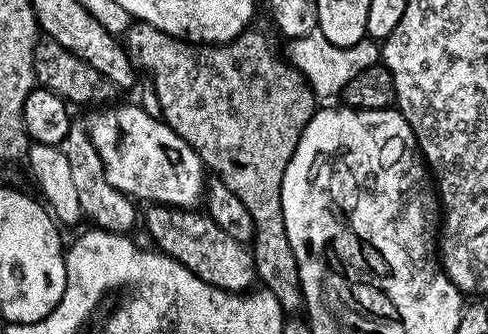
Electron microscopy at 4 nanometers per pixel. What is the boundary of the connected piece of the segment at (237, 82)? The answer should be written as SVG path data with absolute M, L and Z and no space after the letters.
M135 23L125 34L125 48L142 72L144 69L151 73L151 85L155 88L155 101L159 104L161 120L177 131L177 135L181 135L181 139L185 139L193 151L197 151L204 166L210 172L212 169L217 180L225 183L225 187L229 187L229 191L233 191L233 195L245 203L249 215L253 215L253 252L258 284L275 296L284 314L295 315L298 309L300 312L304 308L304 298L297 255L293 255L293 247L289 247L289 235L285 231L281 183L303 128L317 111L317 98L301 71L294 69L290 61L281 56L280 50L278 53L271 46L270 39L263 33L251 32L245 31L225 45L201 45L169 35L152 25Z

